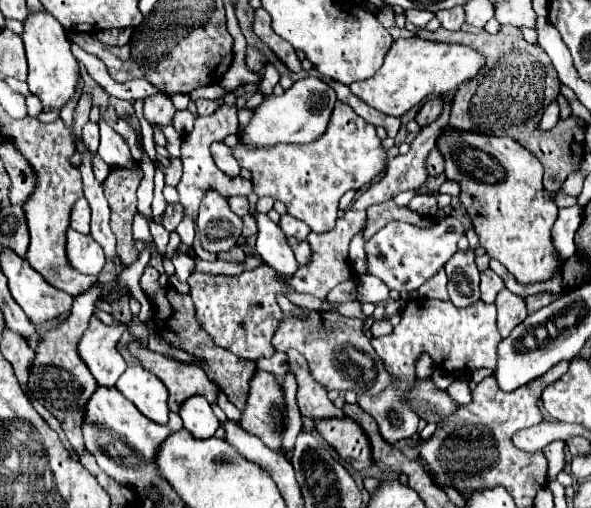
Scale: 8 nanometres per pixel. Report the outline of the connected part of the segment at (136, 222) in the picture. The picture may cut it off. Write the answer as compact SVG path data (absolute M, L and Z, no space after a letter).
M135 213L135 217L133 217L133 235L135 235L135 239L145 239L147 243L153 241L151 233L149 233L149 223L151 221L153 221L151 217L145 217L143 213Z

